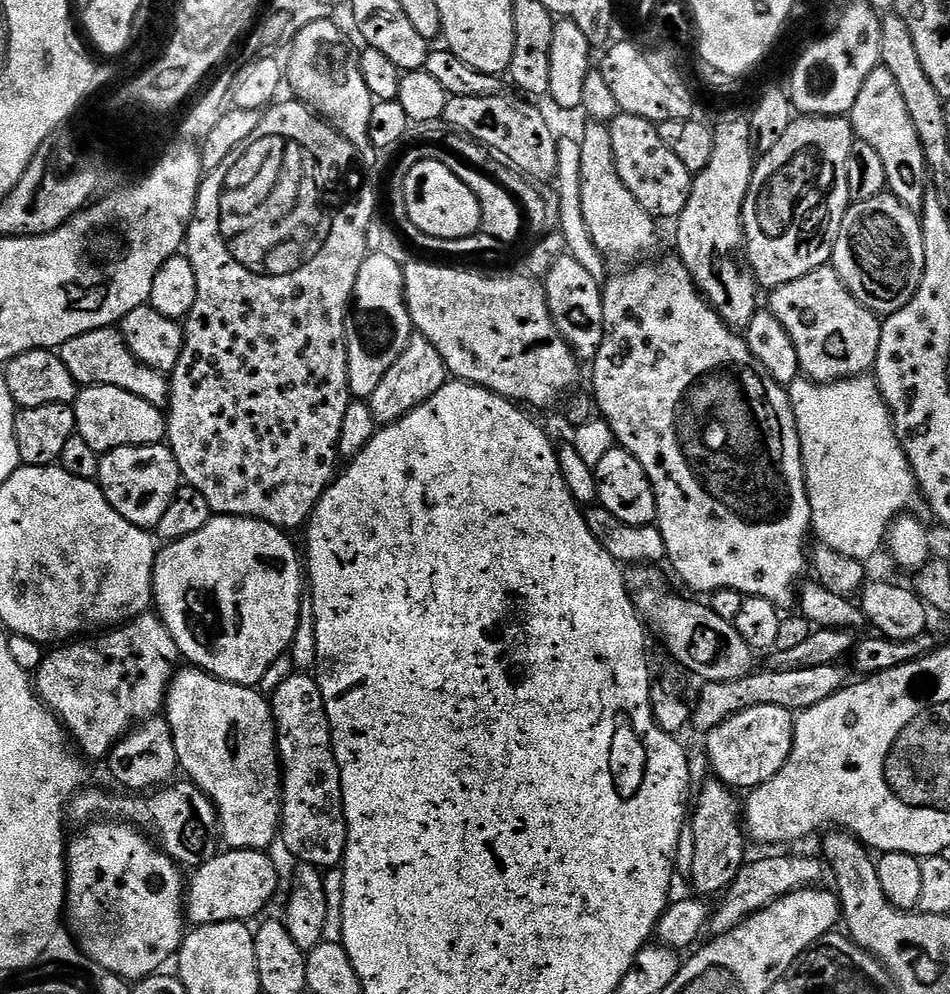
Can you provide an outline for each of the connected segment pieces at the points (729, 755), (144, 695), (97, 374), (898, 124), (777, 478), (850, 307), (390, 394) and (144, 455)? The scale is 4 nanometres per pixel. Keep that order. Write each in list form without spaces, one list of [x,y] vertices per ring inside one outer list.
[[[756,705],[726,718],[706,736],[706,759],[715,779],[733,790],[751,790],[759,784],[767,784],[788,760],[795,729],[793,713],[782,706]]]
[[[149,610],[135,620],[113,627],[103,634],[53,647],[34,674],[34,687],[40,699],[60,718],[75,747],[85,757],[93,756],[103,761],[113,746],[141,720],[159,716],[165,711],[168,687],[172,684],[181,660],[180,650],[170,630],[155,611]]]
[[[119,327],[99,328],[78,334],[78,338],[70,338],[70,342],[59,348],[58,355],[66,370],[70,370],[70,374],[81,386],[118,386],[118,390],[130,390],[130,394],[146,398],[146,402],[156,408],[164,410],[168,407],[169,377],[138,362],[138,358],[130,354]]]
[[[883,66],[870,70],[870,78],[866,78],[866,82],[862,82],[862,90],[858,90],[850,123],[855,139],[866,142],[866,146],[874,146],[874,151],[882,158],[887,191],[897,196],[910,211],[919,214],[924,205],[924,193],[930,188],[928,162],[918,138],[918,130],[910,118],[910,110],[906,108],[906,98],[902,98],[902,90],[898,90],[898,81],[890,70]]]
[[[669,254],[665,260],[653,259],[625,267],[617,276],[602,284],[602,314],[604,315],[604,337],[596,359],[591,361],[592,389],[599,415],[614,430],[616,443],[625,448],[646,470],[656,495],[656,527],[666,542],[666,560],[672,563],[676,576],[682,583],[696,592],[711,594],[718,590],[738,590],[744,597],[766,598],[776,608],[787,610],[798,600],[798,585],[804,568],[810,564],[809,533],[812,532],[812,507],[808,501],[808,484],[804,481],[804,459],[796,429],[796,419],[788,389],[780,384],[754,358],[739,331],[729,328],[728,323],[717,314],[705,300],[690,270],[680,261],[679,256]]]
[[[825,266],[794,282],[786,282],[771,289],[770,296],[772,296],[770,311],[774,314],[774,318],[778,318],[778,322],[782,322],[782,326],[786,326],[786,334],[790,334],[794,350],[798,350],[801,373],[807,379],[817,382],[847,380],[849,376],[863,376],[875,369],[881,317],[852,297],[835,268]]]
[[[419,334],[412,335],[410,342],[406,342],[406,350],[402,350],[398,362],[394,362],[394,366],[390,366],[390,370],[386,370],[382,383],[367,399],[377,425],[392,424],[398,418],[410,414],[410,410],[422,406],[422,402],[426,402],[431,396],[438,394],[438,390],[442,390],[442,386],[448,383],[449,379],[450,373],[446,362],[442,358],[442,354],[438,354],[434,342],[430,342]]]
[[[167,443],[146,446],[122,446],[103,453],[100,458],[98,483],[102,494],[130,522],[139,528],[155,530],[166,514],[166,506],[174,494],[182,487],[182,477],[178,462]]]

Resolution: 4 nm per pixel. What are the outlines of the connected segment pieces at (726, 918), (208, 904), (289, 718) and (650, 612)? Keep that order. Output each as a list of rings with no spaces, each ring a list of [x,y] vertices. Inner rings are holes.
[[[768,856],[765,860],[745,863],[743,870],[734,878],[734,882],[723,893],[720,905],[715,905],[710,916],[710,932],[713,937],[726,934],[748,920],[755,912],[762,911],[778,898],[800,888],[811,888],[819,885],[824,876],[825,865],[819,859],[811,860],[808,856]],[[824,867],[824,868],[823,868]],[[724,900],[724,901],[723,901]]]
[[[224,850],[224,853],[213,854],[203,861],[190,876],[190,883],[186,888],[186,916],[193,925],[217,924],[231,920],[252,922],[252,919],[271,902],[280,888],[280,872],[276,869],[274,861],[268,857],[267,851],[255,852],[254,850]]]
[[[288,674],[270,696],[272,717],[276,719],[276,746],[280,750],[282,769],[282,799],[280,830],[282,844],[289,848],[301,864],[313,864],[321,870],[343,865],[344,851],[348,845],[348,824],[344,821],[342,782],[336,755],[332,749],[332,727],[322,702],[322,690],[317,677],[312,674]]]
[[[636,566],[627,573],[628,593],[636,603],[636,611],[646,621],[649,629],[656,628],[658,635],[664,639],[664,644],[669,652],[686,668],[689,668],[696,676],[701,676],[701,681],[712,681],[714,683],[725,683],[727,680],[740,679],[754,672],[752,656],[754,649],[738,634],[735,623],[718,618],[714,610],[707,603],[696,600],[687,600],[684,596],[675,596],[670,589],[664,585],[664,576],[661,569],[656,566]]]

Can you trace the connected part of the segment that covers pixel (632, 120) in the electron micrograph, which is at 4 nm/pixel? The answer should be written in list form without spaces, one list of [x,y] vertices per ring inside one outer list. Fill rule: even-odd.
[[[621,112],[610,122],[610,127],[618,176],[626,182],[626,190],[634,194],[637,202],[652,217],[679,218],[682,210],[686,210],[686,202],[692,193],[694,173],[686,170],[686,165],[672,153],[670,146],[662,142],[660,129],[653,121]]]

